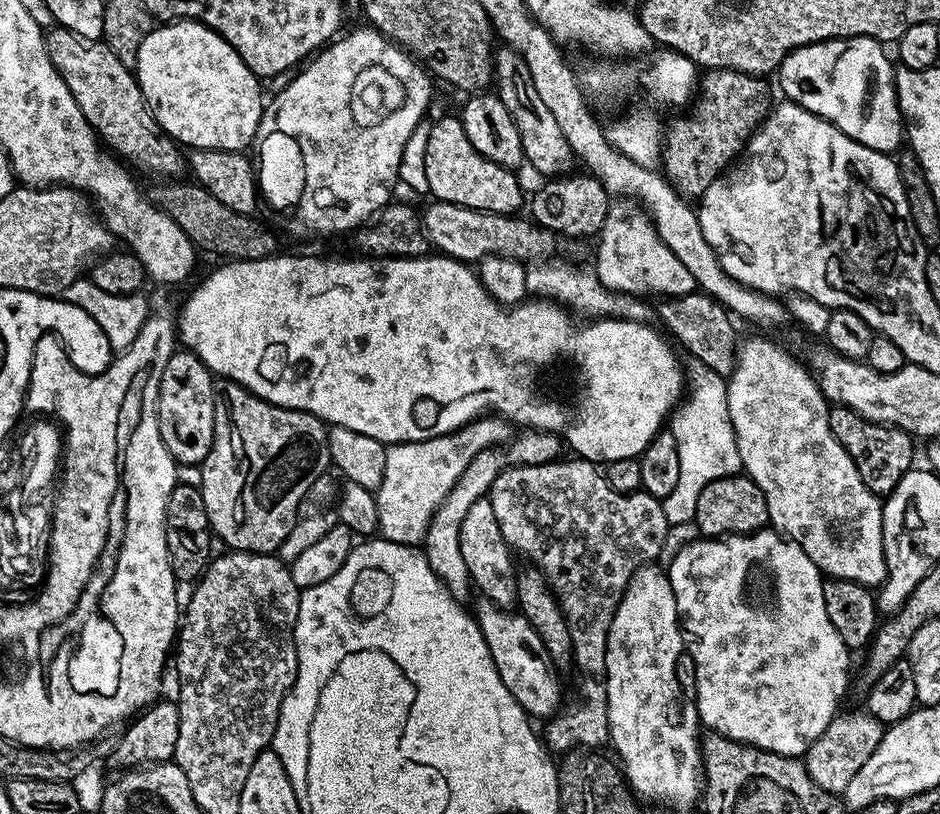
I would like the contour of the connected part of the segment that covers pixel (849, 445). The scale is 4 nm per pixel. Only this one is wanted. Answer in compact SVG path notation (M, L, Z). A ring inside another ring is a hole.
M839 406L829 407L826 423L832 439L839 442L846 454L850 454L862 482L866 482L868 489L881 498L891 496L900 479L913 467L913 437L900 428L875 424L872 420L864 420L857 412Z

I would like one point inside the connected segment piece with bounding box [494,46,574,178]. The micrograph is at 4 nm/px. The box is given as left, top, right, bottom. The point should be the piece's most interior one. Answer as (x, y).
(545, 147)

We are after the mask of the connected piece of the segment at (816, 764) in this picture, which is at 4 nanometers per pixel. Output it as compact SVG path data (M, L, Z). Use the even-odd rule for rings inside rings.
M867 711L848 712L845 716L844 713L837 714L807 750L806 763L810 778L824 792L847 793L853 774L867 765L870 754L882 743L885 731L885 725L868 715Z

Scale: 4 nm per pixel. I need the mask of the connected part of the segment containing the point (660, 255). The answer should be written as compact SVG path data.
M631 203L617 204L620 204L617 208L616 205L609 207L606 222L598 234L600 245L596 248L594 269L602 286L639 298L671 298L697 291L694 274L690 274L678 254L662 242L651 219L639 207L631 208L628 205Z

